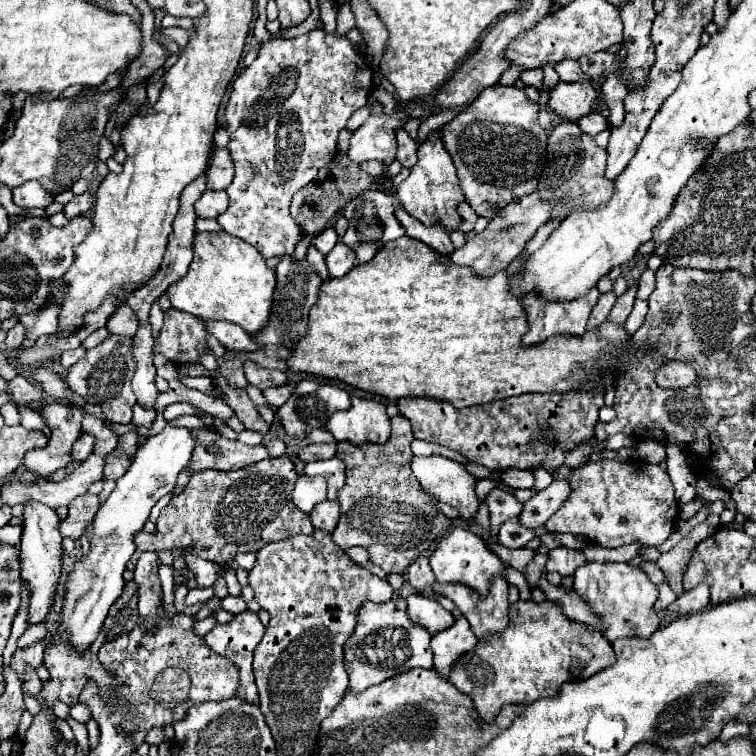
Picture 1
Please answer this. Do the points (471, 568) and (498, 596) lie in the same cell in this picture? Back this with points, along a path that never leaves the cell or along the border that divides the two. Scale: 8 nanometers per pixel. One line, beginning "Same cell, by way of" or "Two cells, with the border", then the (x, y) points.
Two cells, with the border (439, 583), (465, 584), (481, 595), (486, 595), (489, 592), (491, 579), (497, 575), (504, 577)

